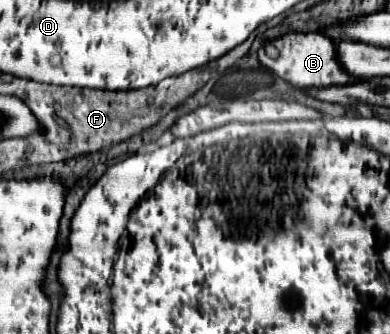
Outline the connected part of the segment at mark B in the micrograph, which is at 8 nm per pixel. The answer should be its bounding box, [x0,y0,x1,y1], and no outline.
[259,34,359,88]

